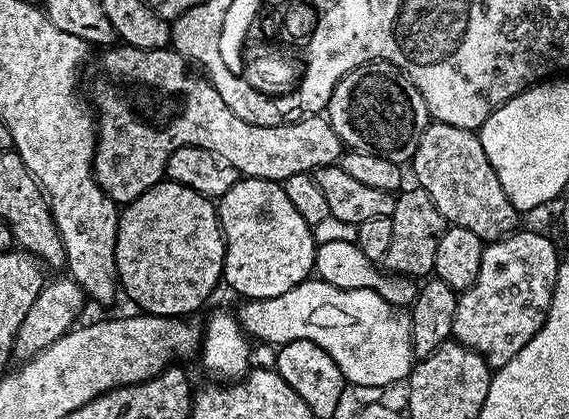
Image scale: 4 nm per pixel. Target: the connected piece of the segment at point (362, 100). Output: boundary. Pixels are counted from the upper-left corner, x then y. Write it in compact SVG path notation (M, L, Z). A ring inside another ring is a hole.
M368 62L351 70L334 88L326 117L348 150L386 156L401 164L411 163L430 121L422 92L389 62Z

